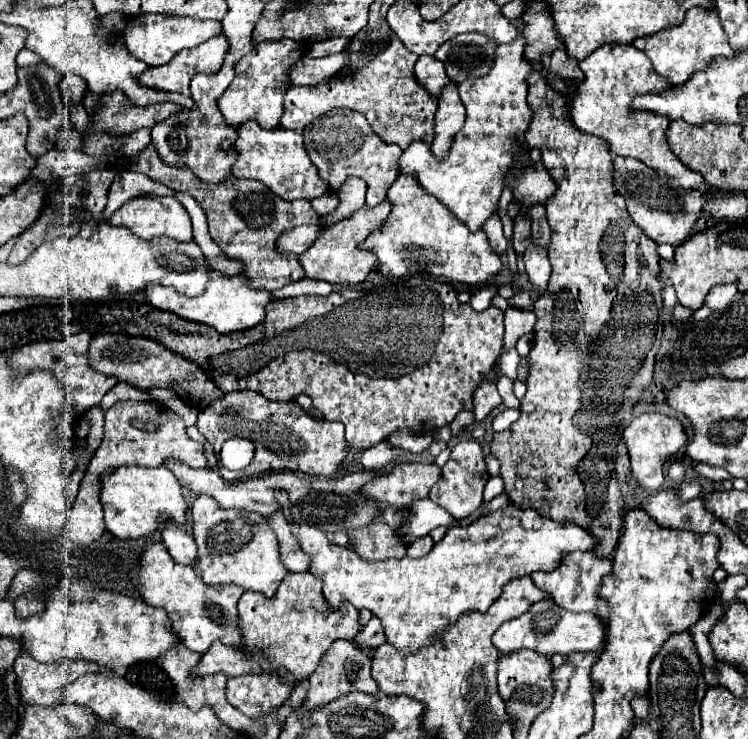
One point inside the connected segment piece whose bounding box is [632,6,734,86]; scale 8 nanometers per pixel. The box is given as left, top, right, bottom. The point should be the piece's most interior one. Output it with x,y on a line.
677,53

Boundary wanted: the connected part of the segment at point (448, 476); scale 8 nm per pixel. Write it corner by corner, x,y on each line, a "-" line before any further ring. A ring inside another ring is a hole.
470,440
466,444
458,442
452,448
450,460
442,468
440,480
430,490
430,500
444,506
456,520
462,520
470,516
472,512
476,512
478,506
482,504
482,492
484,492
486,482
488,482
488,472
486,472
484,454
482,454
480,444
476,440

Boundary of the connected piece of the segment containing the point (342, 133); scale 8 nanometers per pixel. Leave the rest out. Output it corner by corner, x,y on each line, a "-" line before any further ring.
334,108
328,114
312,120
304,128
304,144
306,150
310,152
312,162
318,166
320,176
330,184
332,192
336,192
348,176
358,176
366,180
368,206
376,206
384,202
388,188
398,178
398,160
402,148
386,144
382,138
378,138
360,112
348,108

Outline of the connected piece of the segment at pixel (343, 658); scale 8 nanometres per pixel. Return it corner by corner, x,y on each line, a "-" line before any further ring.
348,640
334,642
330,646
330,650
324,654
324,658
320,660
318,668
310,676
310,692
306,696
306,706
324,708
328,702
336,700
336,698
340,698
340,696
344,696
348,692
376,694
378,684
370,676
370,664
372,664
372,660
368,658
368,654
364,654
364,650
356,648
352,642
348,642

